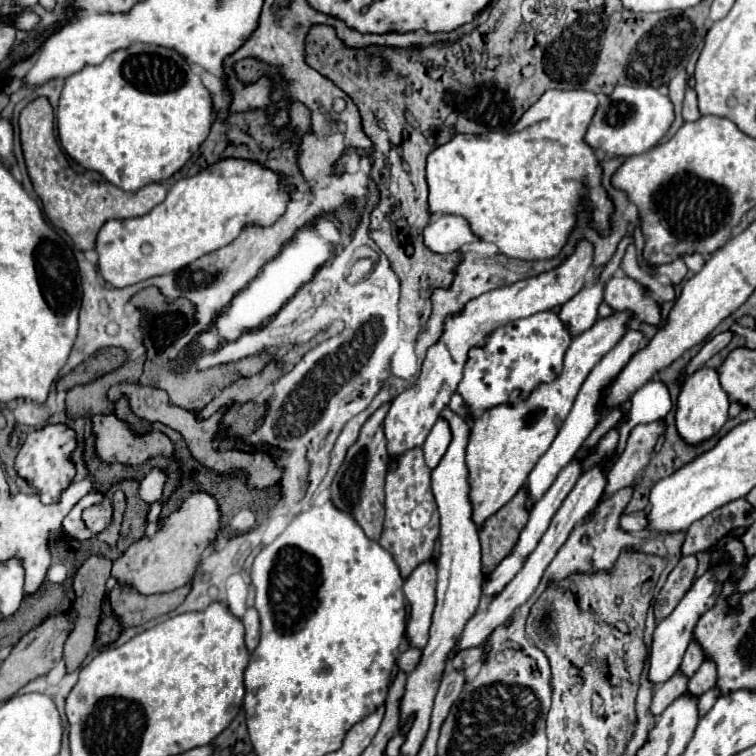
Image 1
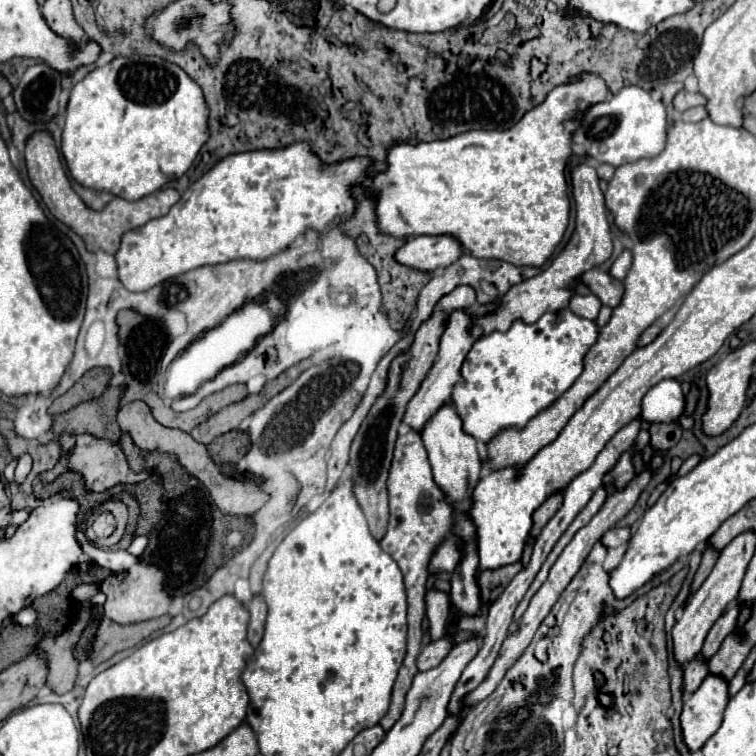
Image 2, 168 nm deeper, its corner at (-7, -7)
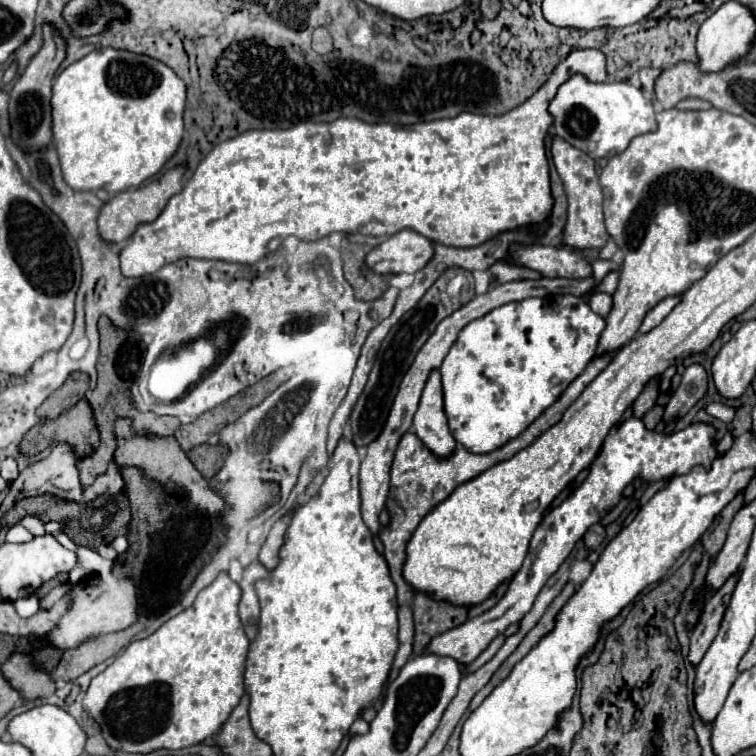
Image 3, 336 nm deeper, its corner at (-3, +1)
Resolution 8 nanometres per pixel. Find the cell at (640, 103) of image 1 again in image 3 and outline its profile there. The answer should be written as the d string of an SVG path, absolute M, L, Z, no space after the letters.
M573 74L559 86L549 114L553 116L553 132L593 160L611 158L623 152L631 138L655 130L655 110L641 88L629 82L591 82L583 74Z

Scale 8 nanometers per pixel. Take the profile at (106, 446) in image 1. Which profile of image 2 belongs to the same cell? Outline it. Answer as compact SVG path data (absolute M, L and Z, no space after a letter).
M79 434L77 436L77 444L75 448L71 450L71 462L69 462L69 468L79 472L83 478L85 478L85 486L91 490L91 492L103 492L103 490L109 490L113 488L115 484L129 484L129 482L143 482L147 480L153 470L143 470L143 472L133 472L129 468L129 462L127 462L127 456L125 452L121 450L121 446L117 442L111 442L107 438L97 438L97 436L91 436L91 434Z

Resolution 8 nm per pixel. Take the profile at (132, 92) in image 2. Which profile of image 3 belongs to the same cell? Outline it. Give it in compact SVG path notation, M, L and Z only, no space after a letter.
M115 48L93 50L81 60L69 64L53 82L51 96L51 130L63 180L73 190L107 190L123 192L137 188L143 180L157 174L175 154L183 138L185 84L163 62L123 52Z

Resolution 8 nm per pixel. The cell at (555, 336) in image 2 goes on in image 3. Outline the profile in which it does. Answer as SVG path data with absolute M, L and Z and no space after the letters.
M549 294L545 298L509 302L467 324L439 368L443 380L443 410L457 444L473 454L489 454L525 432L595 358L603 330L605 320L589 308L585 298L571 294Z

